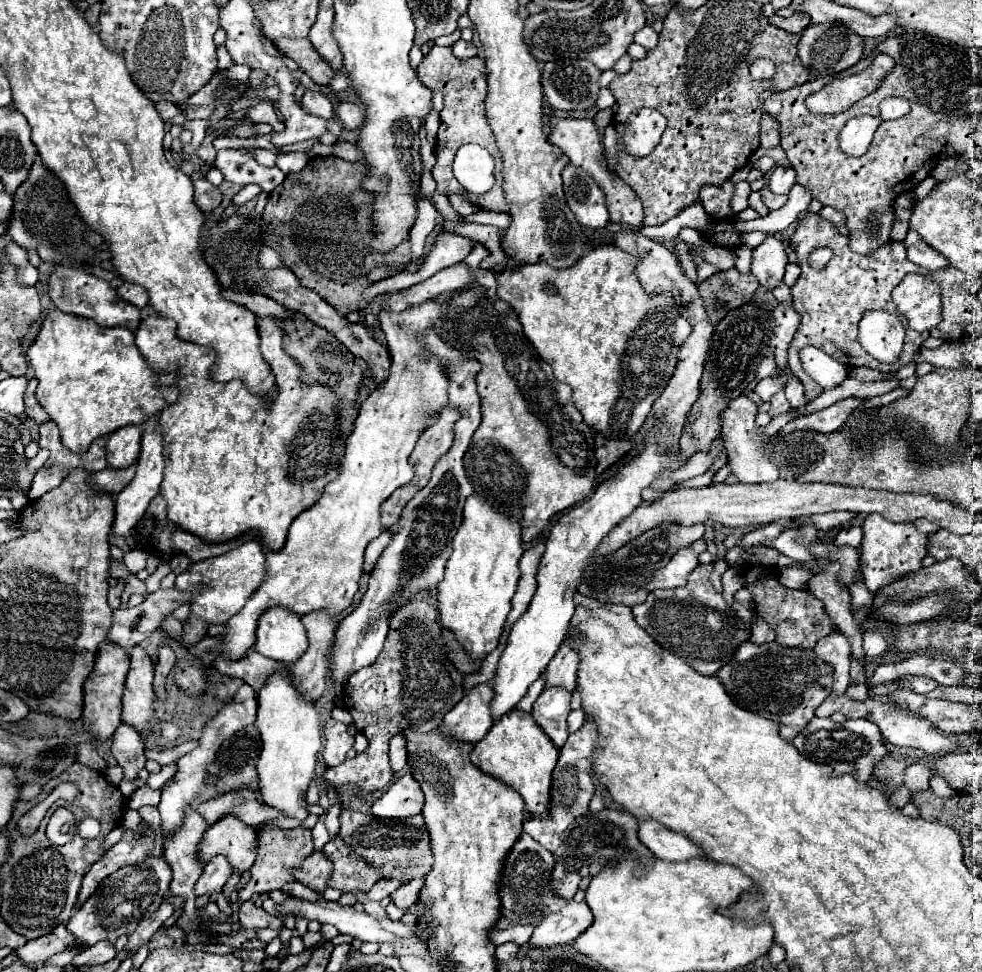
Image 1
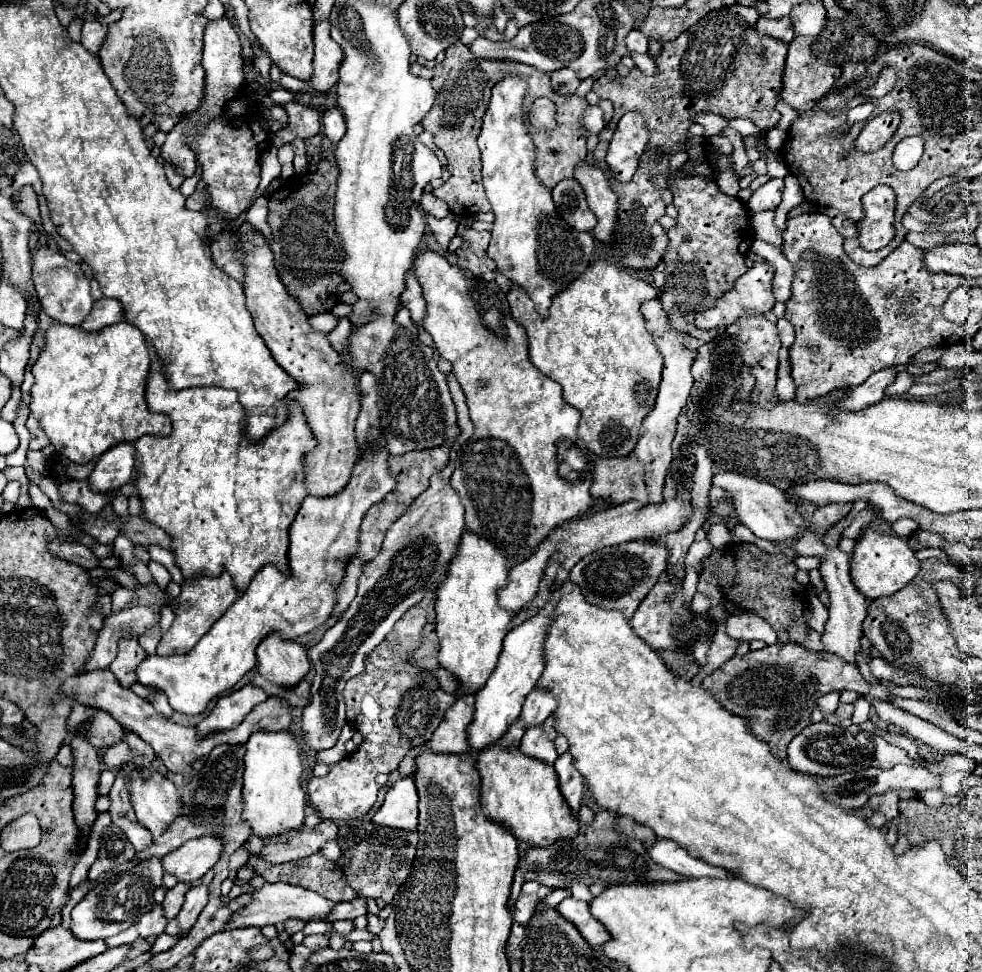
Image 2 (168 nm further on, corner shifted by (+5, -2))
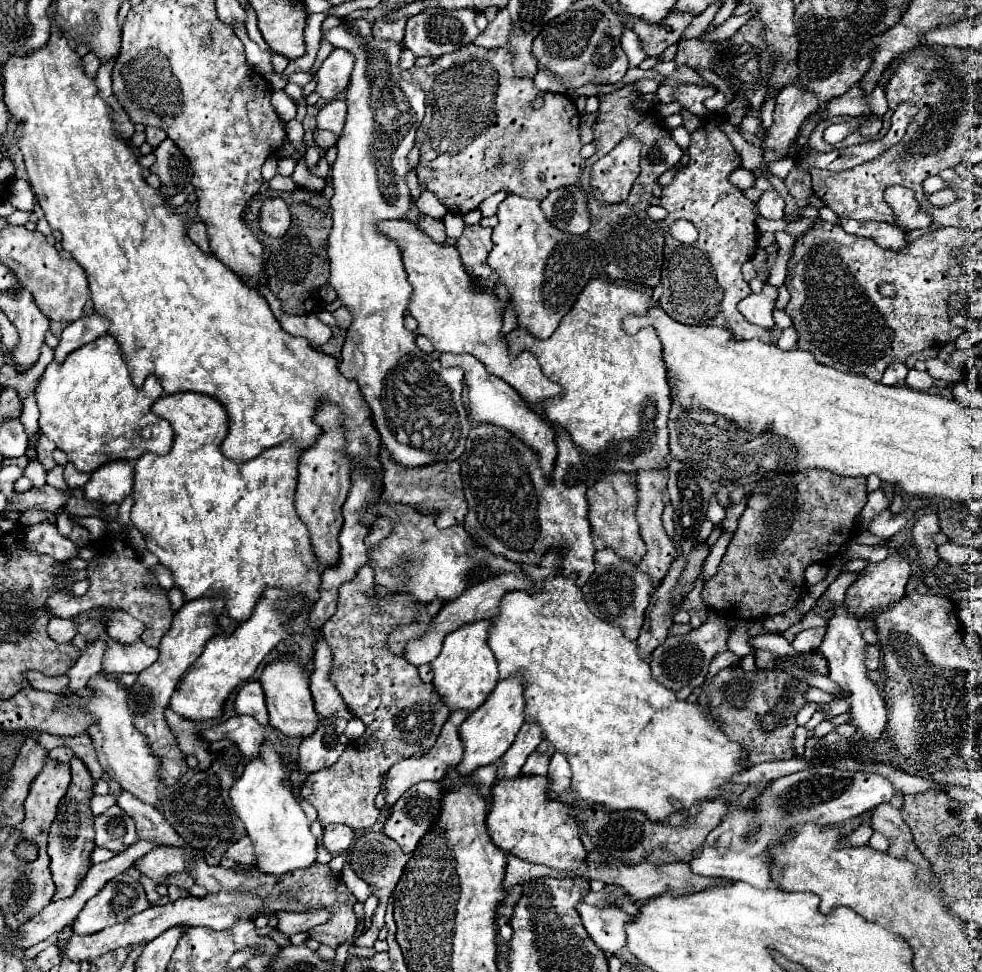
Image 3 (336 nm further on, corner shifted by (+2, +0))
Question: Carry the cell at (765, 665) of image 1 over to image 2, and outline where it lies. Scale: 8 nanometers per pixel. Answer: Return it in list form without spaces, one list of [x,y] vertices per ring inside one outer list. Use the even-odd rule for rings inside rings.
[[[795,643],[767,645],[759,651],[747,651],[743,657],[733,655],[703,679],[703,687],[709,689],[729,713],[745,717],[751,733],[769,743],[773,755],[781,759],[787,757],[789,741],[811,723],[811,713],[817,707],[815,701],[829,691],[853,689],[881,701],[891,697],[891,691],[883,687],[881,681],[873,685],[867,683],[853,663],[833,653],[813,653]]]

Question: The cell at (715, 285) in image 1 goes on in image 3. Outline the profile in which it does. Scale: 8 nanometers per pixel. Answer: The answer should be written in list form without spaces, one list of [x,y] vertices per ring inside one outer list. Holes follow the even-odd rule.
[[[702,119],[702,127],[690,133],[688,167],[678,171],[672,183],[662,187],[660,205],[668,211],[668,215],[660,221],[664,233],[664,295],[660,299],[660,307],[672,319],[686,325],[722,325],[730,329],[738,341],[760,339],[764,343],[772,343],[770,331],[748,323],[736,309],[740,299],[750,295],[750,287],[742,279],[740,267],[754,257],[758,229],[754,223],[754,203],[728,181],[730,173],[740,167],[742,159],[720,129],[720,121],[722,119]],[[678,219],[686,219],[696,225],[698,239],[694,243],[684,245],[672,239],[668,229]]]

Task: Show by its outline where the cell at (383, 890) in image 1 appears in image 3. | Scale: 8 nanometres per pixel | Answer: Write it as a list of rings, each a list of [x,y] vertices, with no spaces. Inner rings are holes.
[[[312,909],[306,913],[276,913],[278,917],[278,931],[284,933],[288,939],[300,931],[308,931],[316,925],[328,921],[330,911],[326,909]]]

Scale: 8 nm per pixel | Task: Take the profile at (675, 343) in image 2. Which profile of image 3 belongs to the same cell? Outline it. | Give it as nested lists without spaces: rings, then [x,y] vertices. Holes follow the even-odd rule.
[[[640,471],[638,473],[638,511],[636,511],[636,519],[640,525],[640,535],[642,541],[646,545],[646,555],[640,561],[640,571],[644,571],[646,575],[652,575],[652,581],[656,583],[656,587],[660,585],[660,579],[664,579],[664,575],[668,573],[668,567],[672,565],[672,561],[676,559],[676,549],[674,543],[670,541],[670,537],[666,535],[664,527],[662,527],[662,511],[664,511],[664,491],[666,491],[666,477],[662,471]]]

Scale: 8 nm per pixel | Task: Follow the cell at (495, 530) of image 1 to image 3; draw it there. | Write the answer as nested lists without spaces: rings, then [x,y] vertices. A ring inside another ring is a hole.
[[[482,619],[452,631],[450,635],[446,635],[440,655],[430,663],[434,671],[432,685],[436,687],[436,693],[448,703],[450,713],[456,709],[464,709],[468,713],[478,709],[498,683],[496,659],[486,643],[488,627],[490,627],[490,619]]]

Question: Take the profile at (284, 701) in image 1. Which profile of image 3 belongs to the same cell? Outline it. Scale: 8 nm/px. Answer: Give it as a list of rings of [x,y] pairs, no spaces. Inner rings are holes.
[[[270,743],[260,745],[260,759],[250,759],[242,777],[232,785],[230,803],[236,817],[242,819],[248,837],[254,845],[256,869],[270,875],[284,875],[296,869],[308,869],[316,861],[316,839],[310,833],[310,821],[298,805],[292,789],[284,787],[286,769],[280,755]]]

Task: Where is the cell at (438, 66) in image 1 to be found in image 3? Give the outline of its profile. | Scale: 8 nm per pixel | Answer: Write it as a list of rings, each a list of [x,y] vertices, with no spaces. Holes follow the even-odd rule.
[[[470,43],[454,53],[438,57],[428,67],[402,71],[402,79],[416,83],[426,93],[428,111],[416,135],[416,145],[420,147],[420,163],[432,169],[428,191],[432,191],[450,211],[468,213],[486,197],[502,189],[542,201],[552,189],[574,185],[581,176],[584,162],[580,155],[582,141],[578,135],[581,116],[576,105],[568,97],[546,93],[544,105],[534,109],[532,99],[536,99],[540,91],[534,87],[532,79],[514,75],[512,53],[508,49],[484,49]]]

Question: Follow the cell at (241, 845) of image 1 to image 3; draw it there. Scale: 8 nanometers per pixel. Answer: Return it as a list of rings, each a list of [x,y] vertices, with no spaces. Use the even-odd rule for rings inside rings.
[[[154,847],[148,855],[140,857],[134,867],[154,883],[164,883],[170,873],[188,871],[186,853],[188,851],[180,851],[176,847]]]

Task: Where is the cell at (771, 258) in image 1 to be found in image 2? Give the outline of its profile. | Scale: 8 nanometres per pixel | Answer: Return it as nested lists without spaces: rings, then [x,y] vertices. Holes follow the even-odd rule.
[[[755,261],[753,267],[735,281],[733,291],[723,293],[717,301],[713,301],[713,307],[709,307],[709,309],[695,315],[695,325],[699,329],[713,329],[713,327],[733,323],[737,317],[741,317],[745,313],[745,309],[751,309],[753,313],[769,311],[775,305],[775,297],[773,297],[773,289],[771,289],[773,273],[775,273],[775,269],[767,261]]]

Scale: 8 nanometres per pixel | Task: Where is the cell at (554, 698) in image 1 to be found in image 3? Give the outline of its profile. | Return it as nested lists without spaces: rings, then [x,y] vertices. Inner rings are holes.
[[[532,753],[528,757],[528,761],[524,763],[522,767],[522,775],[546,775],[548,771],[548,763],[550,763],[550,757],[548,755],[542,755],[542,753]]]

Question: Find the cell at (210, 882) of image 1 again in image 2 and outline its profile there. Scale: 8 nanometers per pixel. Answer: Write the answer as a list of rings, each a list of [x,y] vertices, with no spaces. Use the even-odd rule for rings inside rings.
[[[199,881],[187,891],[185,903],[183,903],[183,907],[181,907],[179,915],[177,915],[179,925],[181,925],[181,935],[185,935],[193,927],[199,913],[207,905],[207,899],[209,899],[209,885],[203,885]]]

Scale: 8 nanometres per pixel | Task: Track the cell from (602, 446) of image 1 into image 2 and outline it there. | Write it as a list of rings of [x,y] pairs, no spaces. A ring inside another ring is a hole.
[[[627,455],[621,459],[595,457],[590,493],[593,497],[607,499],[609,503],[625,503],[631,499],[637,499],[641,505],[649,503],[645,465],[641,465],[635,455]]]

